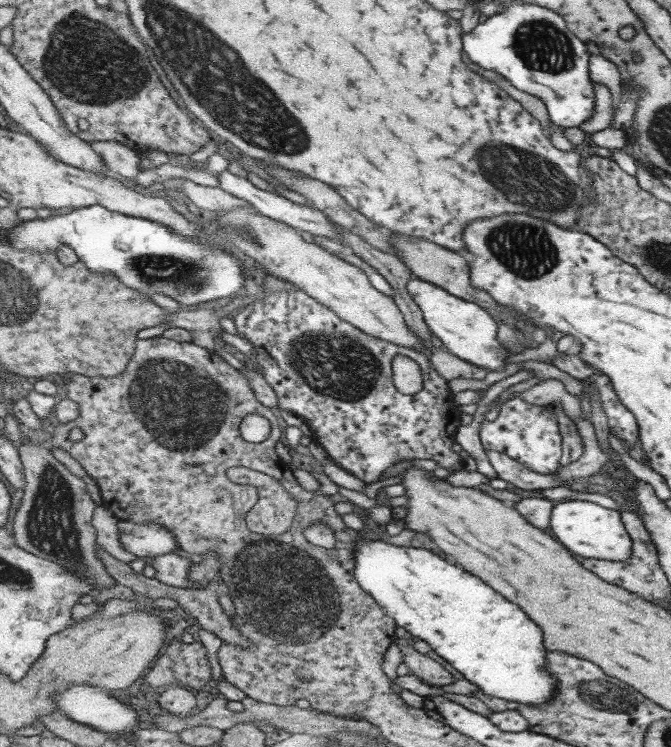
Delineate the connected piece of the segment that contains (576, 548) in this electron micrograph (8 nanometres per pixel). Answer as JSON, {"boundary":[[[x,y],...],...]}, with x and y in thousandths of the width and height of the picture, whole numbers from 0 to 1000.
{"boundary":[[[836,669],[823,685],[820,714],[860,747],[927,751],[942,742],[942,722],[930,707],[924,684],[896,680],[869,669]]]}

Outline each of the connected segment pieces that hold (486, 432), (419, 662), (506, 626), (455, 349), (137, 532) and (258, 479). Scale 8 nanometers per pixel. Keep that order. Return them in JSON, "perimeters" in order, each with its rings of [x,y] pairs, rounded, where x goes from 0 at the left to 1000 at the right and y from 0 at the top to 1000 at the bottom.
{"perimeters":[[[[765,531],[750,538],[736,564],[723,564],[718,568],[715,585],[726,601],[748,604],[797,632],[826,635],[835,625],[839,584],[833,560],[818,544],[791,541],[781,538],[779,533]]],[[[601,853],[592,854],[589,858],[596,865],[602,888],[608,892],[613,902],[651,920],[680,914],[678,904],[669,900],[660,889],[627,876]]],[[[538,722],[531,728],[529,767],[538,787],[559,799],[593,838],[613,850],[635,857],[723,929],[788,945],[818,942],[821,937],[827,937],[832,910],[817,898],[809,843],[770,809],[762,809],[708,768],[669,755],[663,747],[651,744],[642,736],[590,731],[566,722]]],[[[618,371],[607,380],[607,390],[610,390],[615,402],[629,412],[635,432],[641,436],[647,448],[660,458],[660,465],[683,479],[703,486],[705,489],[723,491],[730,497],[742,497],[754,489],[753,479],[760,475],[768,475],[750,466],[750,461],[744,456],[744,452],[741,452],[744,434],[732,426],[732,420],[720,414],[718,408],[705,403],[690,402],[687,398],[669,392],[666,387],[656,386],[638,376],[630,376],[623,371]]],[[[180,695],[176,704],[183,731],[206,746],[255,742],[267,732],[261,715],[235,701]]],[[[347,624],[338,627],[338,641],[352,648],[370,648],[382,653],[386,671],[383,675],[365,687],[365,701],[374,712],[389,714],[398,720],[408,720],[413,716],[429,714],[441,688],[444,687],[444,672],[434,660],[428,659],[425,651],[408,637],[386,632],[365,624]]]]}

